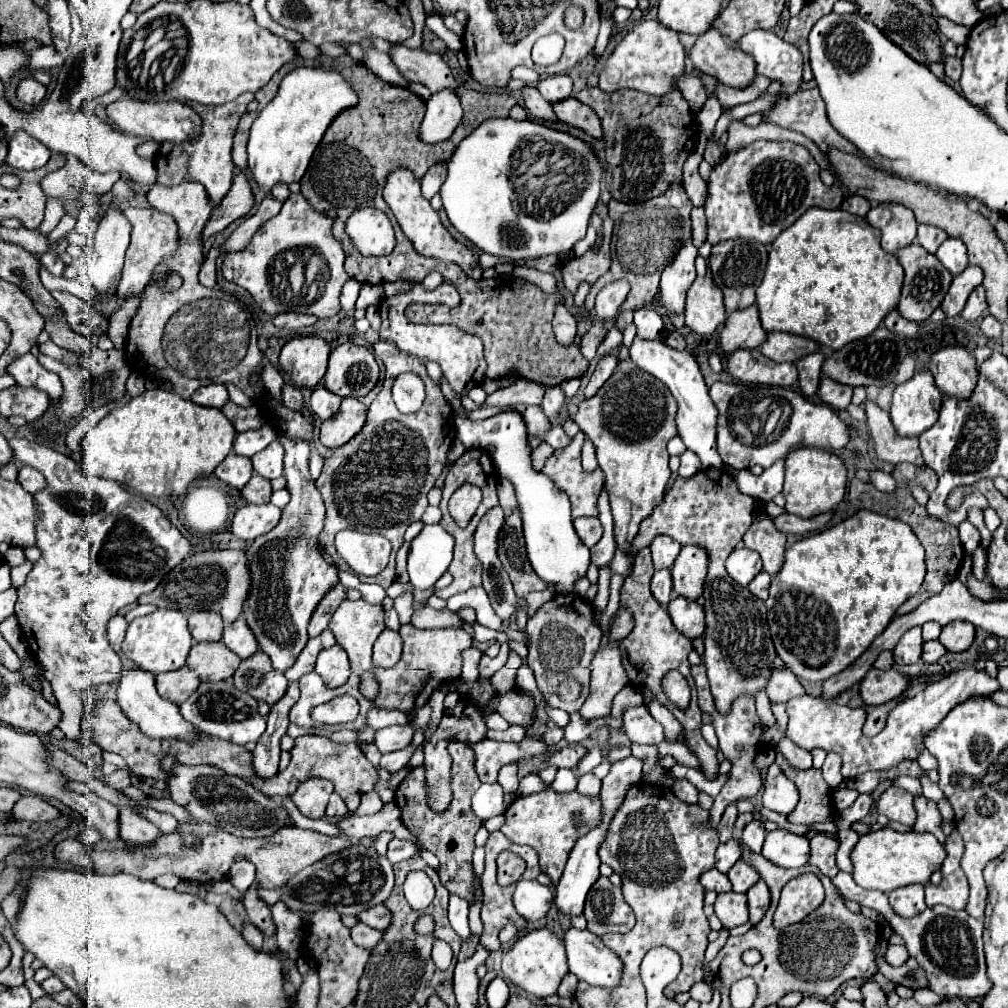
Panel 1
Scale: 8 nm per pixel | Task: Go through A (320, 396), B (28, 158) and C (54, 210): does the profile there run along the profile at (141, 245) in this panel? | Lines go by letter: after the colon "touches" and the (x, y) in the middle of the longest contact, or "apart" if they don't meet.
A: apart
B: apart
C: apart

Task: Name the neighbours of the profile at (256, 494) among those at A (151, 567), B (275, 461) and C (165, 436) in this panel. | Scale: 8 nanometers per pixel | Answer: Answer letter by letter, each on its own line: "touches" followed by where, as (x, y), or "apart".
A: apart
B: touches (261, 476)
C: apart

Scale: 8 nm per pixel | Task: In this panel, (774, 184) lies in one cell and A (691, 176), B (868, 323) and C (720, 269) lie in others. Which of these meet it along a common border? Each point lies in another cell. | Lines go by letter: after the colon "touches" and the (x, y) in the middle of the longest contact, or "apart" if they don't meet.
A: touches (706, 193)
B: touches (801, 216)
C: touches (741, 238)

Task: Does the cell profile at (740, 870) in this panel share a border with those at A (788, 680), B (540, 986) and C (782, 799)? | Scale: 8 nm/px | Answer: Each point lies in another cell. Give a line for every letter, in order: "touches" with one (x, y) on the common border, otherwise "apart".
A: apart
B: apart
C: apart

